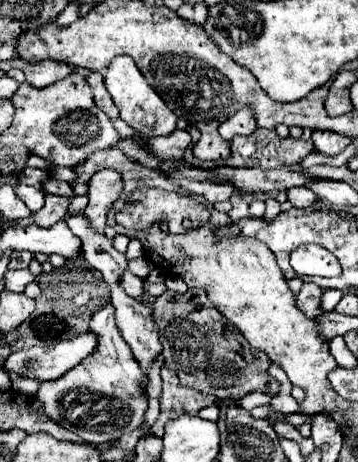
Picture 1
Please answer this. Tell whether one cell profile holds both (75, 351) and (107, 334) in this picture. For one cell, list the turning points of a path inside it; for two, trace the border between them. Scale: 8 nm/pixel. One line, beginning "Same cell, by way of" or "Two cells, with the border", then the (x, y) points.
Two cells, with the border (62, 376), (68, 370), (74, 369), (74, 366), (80, 364), (84, 358), (92, 355), (94, 350), (97, 349), (97, 335), (90, 331)

